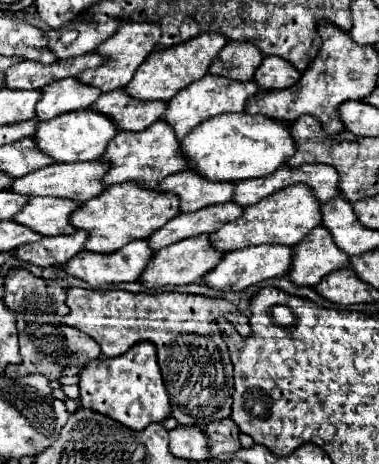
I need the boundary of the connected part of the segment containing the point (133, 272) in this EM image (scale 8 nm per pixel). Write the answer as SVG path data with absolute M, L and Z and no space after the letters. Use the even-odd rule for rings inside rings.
M134 240L114 254L92 254L82 250L78 256L70 258L62 270L68 276L84 280L94 288L120 282L136 282L152 254L154 252L146 240Z

